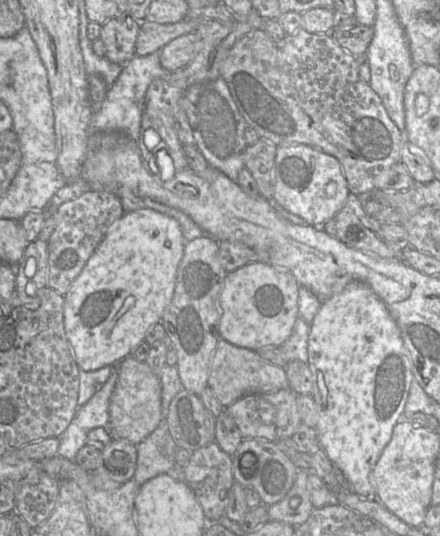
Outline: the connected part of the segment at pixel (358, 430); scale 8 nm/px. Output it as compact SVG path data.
M352 281L322 301L309 329L307 364L313 375L312 398L319 413L316 429L321 449L342 473L348 489L366 500L377 500L372 470L390 441L394 426L403 418L414 376L396 322L367 284Z

